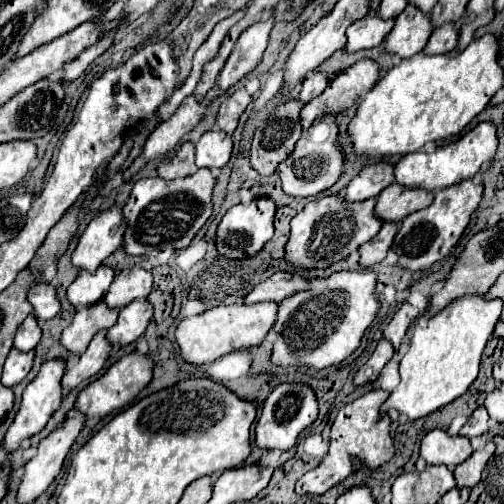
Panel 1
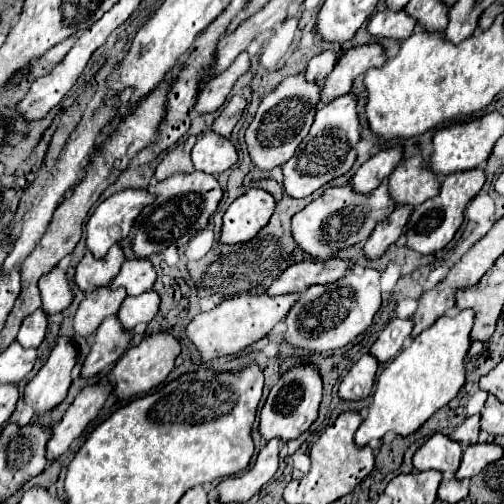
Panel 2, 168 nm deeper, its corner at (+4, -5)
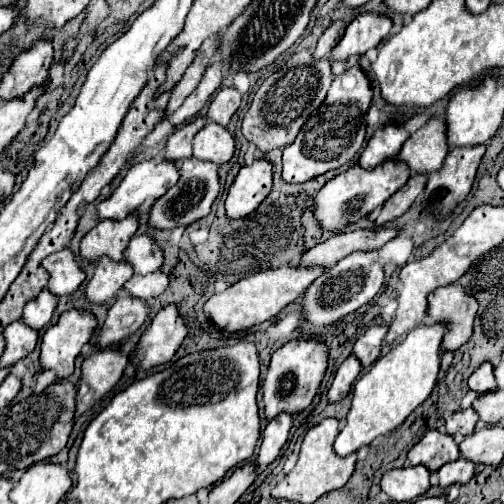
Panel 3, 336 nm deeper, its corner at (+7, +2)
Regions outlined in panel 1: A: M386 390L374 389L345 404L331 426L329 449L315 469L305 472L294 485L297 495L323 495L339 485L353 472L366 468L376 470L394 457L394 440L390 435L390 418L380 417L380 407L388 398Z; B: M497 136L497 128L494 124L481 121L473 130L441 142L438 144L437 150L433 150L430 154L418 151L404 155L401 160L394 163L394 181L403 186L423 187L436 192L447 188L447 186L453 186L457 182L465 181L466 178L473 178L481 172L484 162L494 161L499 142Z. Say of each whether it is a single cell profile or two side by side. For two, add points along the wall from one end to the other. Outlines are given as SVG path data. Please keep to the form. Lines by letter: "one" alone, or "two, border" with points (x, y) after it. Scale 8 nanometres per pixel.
A: one
B: one

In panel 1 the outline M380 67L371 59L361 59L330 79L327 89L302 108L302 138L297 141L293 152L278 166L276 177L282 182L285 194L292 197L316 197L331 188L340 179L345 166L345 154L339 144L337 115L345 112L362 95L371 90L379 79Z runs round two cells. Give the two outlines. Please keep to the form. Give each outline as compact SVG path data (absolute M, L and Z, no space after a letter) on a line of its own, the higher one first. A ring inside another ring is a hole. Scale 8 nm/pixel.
M361 59L330 79L327 89L302 108L301 123L304 129L323 114L339 115L345 112L362 95L371 90L379 79L380 67L371 59Z
M331 113L315 118L309 128L304 129L293 152L278 166L276 177L282 182L285 194L292 197L316 197L331 188L340 179L345 166L345 154L339 144L337 117Z

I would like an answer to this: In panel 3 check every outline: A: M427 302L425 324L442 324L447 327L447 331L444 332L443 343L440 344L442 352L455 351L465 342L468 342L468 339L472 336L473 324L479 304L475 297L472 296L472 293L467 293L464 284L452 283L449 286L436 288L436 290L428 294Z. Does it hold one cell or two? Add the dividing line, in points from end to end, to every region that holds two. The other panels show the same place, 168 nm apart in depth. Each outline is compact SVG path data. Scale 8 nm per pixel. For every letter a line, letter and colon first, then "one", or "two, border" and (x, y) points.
A: one

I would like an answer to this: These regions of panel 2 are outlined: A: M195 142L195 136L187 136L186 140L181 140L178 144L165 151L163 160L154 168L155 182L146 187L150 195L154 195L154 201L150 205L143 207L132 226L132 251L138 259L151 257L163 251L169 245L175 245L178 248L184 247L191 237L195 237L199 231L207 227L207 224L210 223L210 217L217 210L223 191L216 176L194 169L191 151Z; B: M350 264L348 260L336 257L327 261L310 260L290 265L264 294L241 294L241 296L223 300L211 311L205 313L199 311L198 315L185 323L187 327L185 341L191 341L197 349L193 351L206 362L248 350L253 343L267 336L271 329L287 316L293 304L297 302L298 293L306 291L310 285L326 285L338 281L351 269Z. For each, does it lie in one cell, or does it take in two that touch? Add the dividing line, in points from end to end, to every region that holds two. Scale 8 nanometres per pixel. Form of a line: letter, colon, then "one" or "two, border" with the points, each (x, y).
A: two, border (195, 171), (187, 173), (175, 172), (171, 176), (155, 182)
B: two, border (264, 293), (271, 296), (288, 292), (295, 292), (297, 294)

